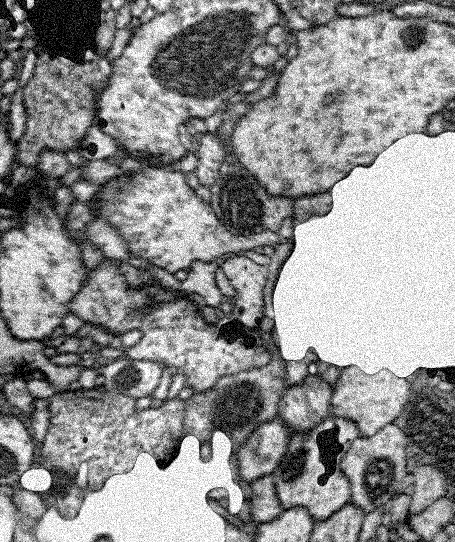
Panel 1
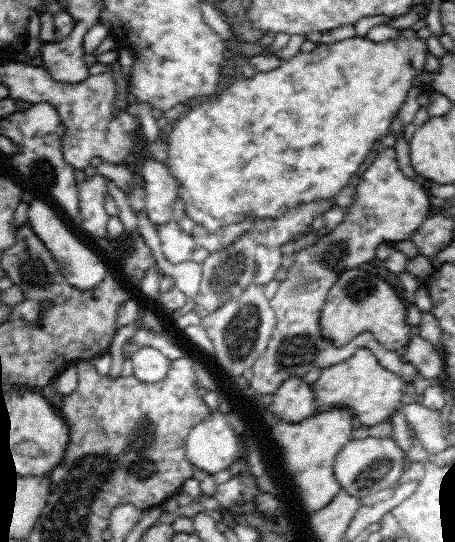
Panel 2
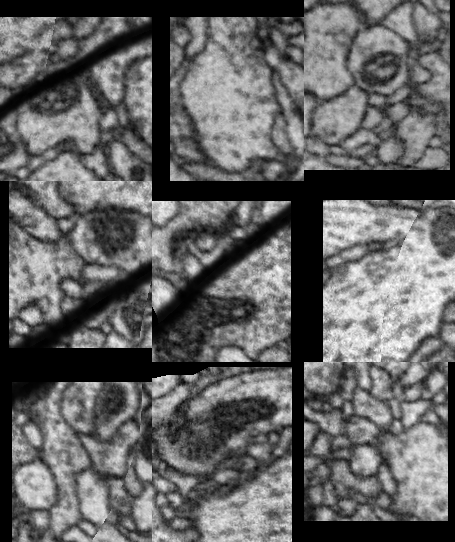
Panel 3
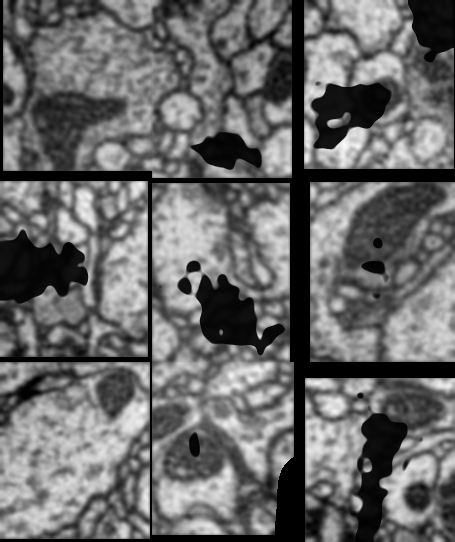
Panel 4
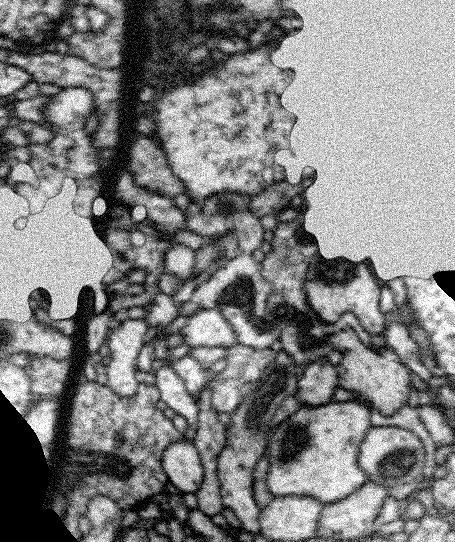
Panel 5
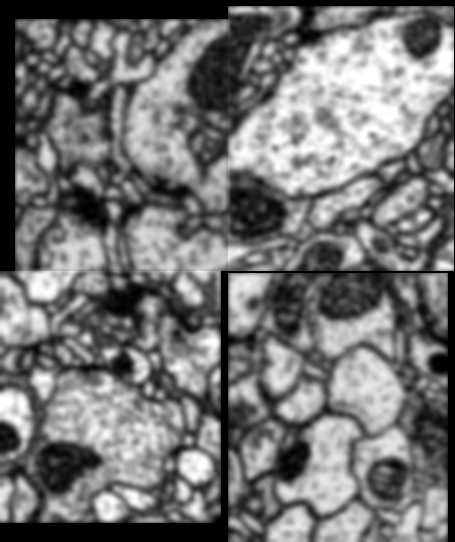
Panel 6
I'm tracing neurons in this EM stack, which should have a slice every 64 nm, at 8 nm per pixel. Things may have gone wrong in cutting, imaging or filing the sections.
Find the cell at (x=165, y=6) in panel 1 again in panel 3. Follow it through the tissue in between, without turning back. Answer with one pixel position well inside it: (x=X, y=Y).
(x=160, y=383)

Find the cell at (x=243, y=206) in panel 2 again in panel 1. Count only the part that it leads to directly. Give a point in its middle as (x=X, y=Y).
(x=362, y=91)

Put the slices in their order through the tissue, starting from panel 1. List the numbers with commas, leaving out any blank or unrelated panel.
1, 6, 4, 3, 5, 2

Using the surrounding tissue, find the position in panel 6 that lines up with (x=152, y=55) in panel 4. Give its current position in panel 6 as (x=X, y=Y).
(x=158, y=402)

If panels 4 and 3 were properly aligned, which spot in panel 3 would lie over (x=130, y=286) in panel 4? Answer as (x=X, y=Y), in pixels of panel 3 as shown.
(x=434, y=476)

